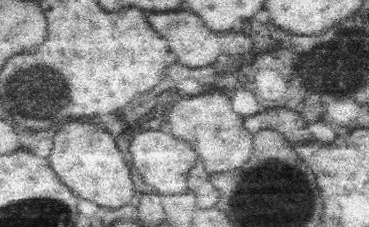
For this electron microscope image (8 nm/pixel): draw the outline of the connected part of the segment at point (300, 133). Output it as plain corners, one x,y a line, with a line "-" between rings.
267,104
261,112
243,118
242,126
251,135
262,129
273,130
292,145
301,143
301,140
305,142
312,140
311,132
306,128
303,120
291,110

